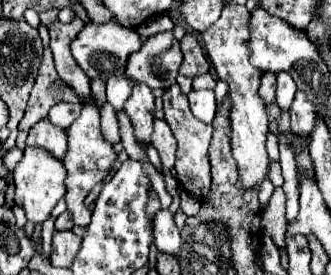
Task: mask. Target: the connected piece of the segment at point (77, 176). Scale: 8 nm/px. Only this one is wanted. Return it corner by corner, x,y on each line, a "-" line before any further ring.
84,105
80,117
68,127
68,151
64,155
66,167
66,205
74,217
74,225
86,227
90,223
92,211
84,205
84,199
94,189
96,183
104,181
116,165
116,153
112,145
102,137
100,131
100,109
96,105

